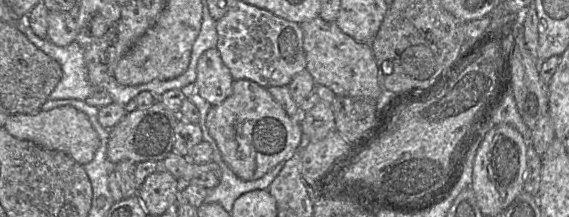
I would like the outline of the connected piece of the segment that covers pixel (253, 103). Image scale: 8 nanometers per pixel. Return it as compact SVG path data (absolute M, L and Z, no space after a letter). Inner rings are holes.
M247 79L233 82L231 95L220 105L212 106L208 111L206 125L228 167L236 176L246 181L259 179L280 162L287 161L305 142L300 124L287 115L270 95L267 88Z

